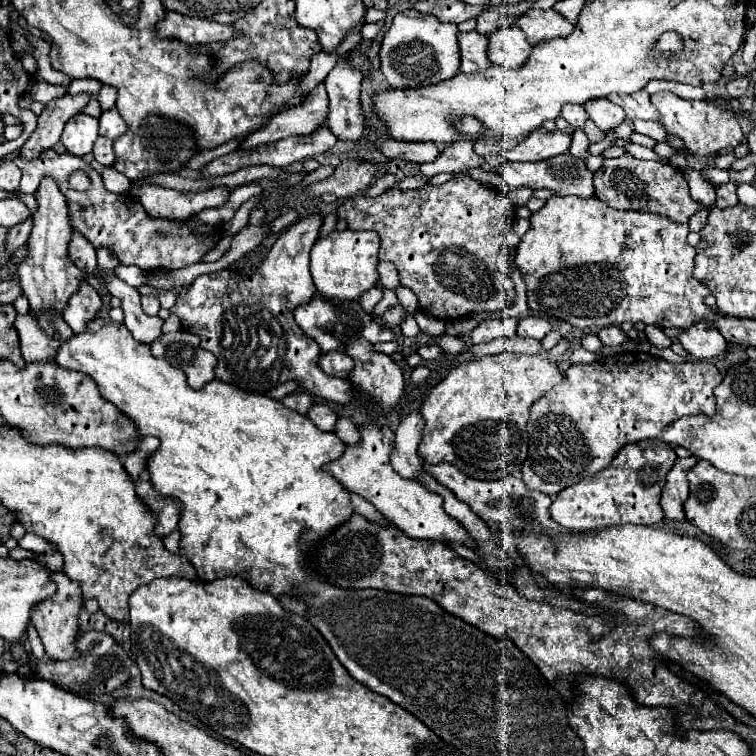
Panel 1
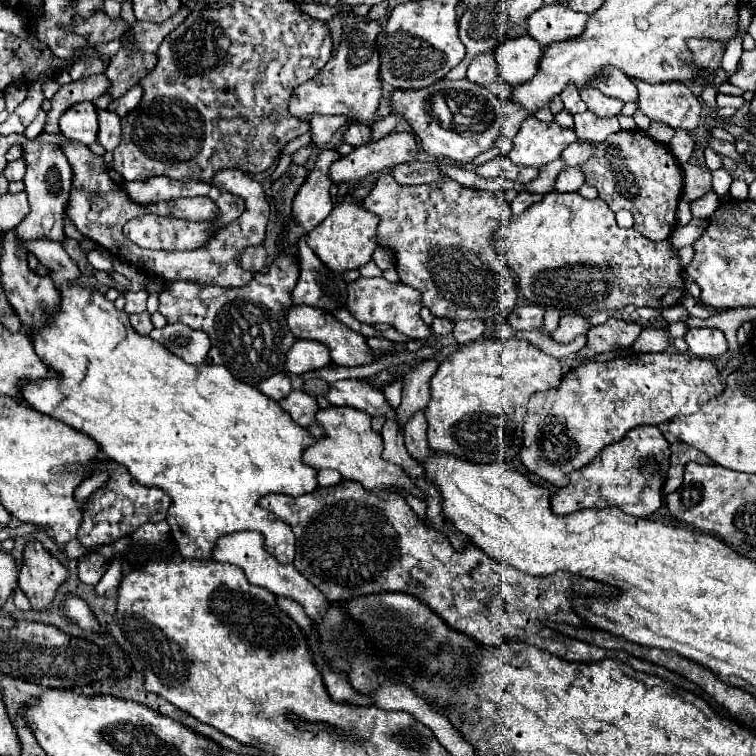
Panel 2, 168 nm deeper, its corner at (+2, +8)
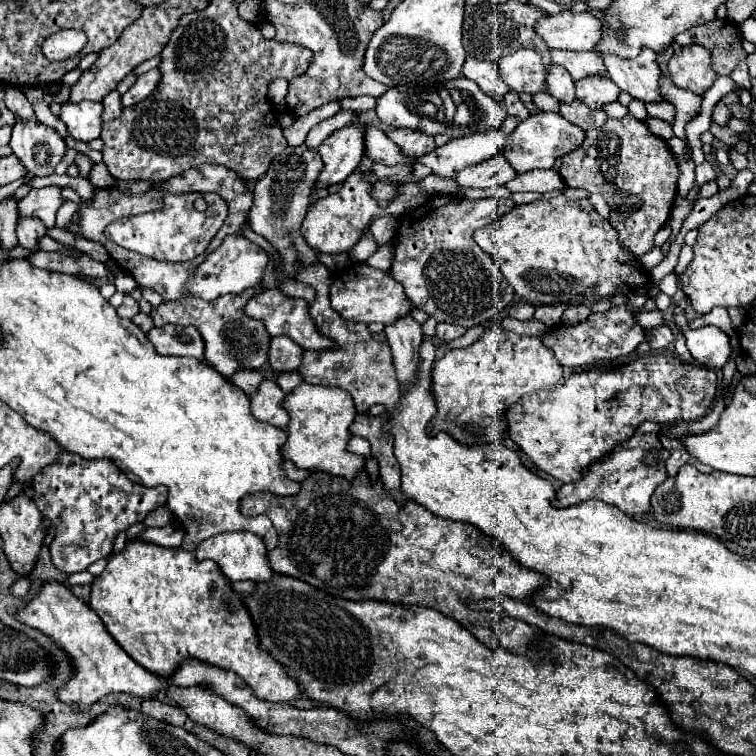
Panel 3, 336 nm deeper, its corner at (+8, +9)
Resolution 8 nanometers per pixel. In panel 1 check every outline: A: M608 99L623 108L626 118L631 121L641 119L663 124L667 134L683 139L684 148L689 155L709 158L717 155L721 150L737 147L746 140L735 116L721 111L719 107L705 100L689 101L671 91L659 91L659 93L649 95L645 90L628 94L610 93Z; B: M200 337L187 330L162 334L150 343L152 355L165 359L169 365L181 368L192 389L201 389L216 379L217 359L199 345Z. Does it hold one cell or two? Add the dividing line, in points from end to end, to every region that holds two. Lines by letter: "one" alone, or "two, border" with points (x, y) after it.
A: two, border (650, 95), (649, 100), (658, 111), (660, 121)
B: one

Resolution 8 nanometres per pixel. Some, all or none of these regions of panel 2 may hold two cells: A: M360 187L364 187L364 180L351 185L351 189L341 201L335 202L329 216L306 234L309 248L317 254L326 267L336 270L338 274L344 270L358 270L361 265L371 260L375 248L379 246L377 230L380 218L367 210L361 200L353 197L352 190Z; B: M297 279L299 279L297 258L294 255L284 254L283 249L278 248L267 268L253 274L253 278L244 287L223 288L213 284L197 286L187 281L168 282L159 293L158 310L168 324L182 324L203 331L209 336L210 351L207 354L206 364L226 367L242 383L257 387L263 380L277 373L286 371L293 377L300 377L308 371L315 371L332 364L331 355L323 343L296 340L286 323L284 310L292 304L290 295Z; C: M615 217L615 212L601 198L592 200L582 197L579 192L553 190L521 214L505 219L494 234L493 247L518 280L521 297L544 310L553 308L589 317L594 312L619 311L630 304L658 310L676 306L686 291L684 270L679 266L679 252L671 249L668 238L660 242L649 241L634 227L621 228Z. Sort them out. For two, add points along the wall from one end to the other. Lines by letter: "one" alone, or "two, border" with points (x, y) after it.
A: one
B: two, border (296, 340), (285, 354), (283, 368), (285, 370)
C: one

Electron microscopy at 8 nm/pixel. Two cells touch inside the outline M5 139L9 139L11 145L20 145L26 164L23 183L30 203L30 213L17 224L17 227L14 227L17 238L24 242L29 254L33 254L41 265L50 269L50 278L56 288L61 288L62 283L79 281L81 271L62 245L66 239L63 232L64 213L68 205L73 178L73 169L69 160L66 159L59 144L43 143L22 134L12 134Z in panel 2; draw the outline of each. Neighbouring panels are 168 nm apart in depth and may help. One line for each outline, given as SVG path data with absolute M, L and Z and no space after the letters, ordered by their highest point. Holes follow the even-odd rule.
M12 134L5 137L11 141L11 145L20 145L23 160L26 164L26 173L23 178L26 195L30 203L30 213L21 223L14 227L17 238L22 242L34 239L52 239L52 241L64 242L66 239L63 232L64 213L70 192L72 189L73 169L69 160L59 144L46 143L30 139L22 134Z
M34 239L24 242L29 254L50 269L50 278L56 288L62 283L76 282L81 278L77 263L71 260L62 243L52 239Z

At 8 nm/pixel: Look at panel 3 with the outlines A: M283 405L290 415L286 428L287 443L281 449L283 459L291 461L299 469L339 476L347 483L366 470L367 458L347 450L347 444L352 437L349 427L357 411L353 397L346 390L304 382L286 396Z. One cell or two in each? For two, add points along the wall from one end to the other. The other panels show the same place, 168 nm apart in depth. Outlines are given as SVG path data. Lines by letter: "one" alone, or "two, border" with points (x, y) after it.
A: one

